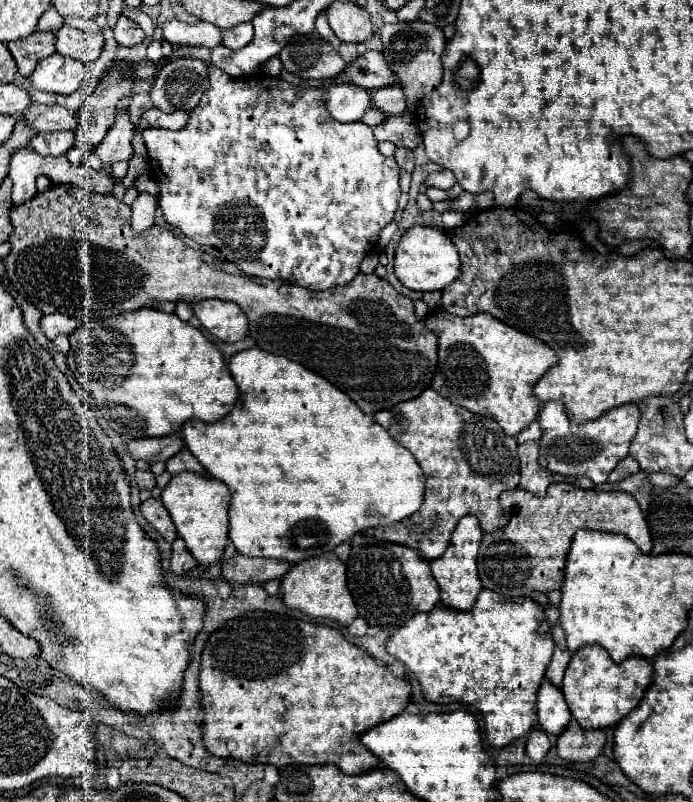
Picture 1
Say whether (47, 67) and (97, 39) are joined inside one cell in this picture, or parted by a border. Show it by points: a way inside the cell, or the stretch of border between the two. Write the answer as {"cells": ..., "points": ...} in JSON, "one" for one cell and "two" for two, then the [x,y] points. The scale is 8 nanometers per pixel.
{"cells":"two","points":[[56,52],[58,52],[58,54],[61,54],[62,56],[67,56],[70,58],[81,60],[88,67]]}

